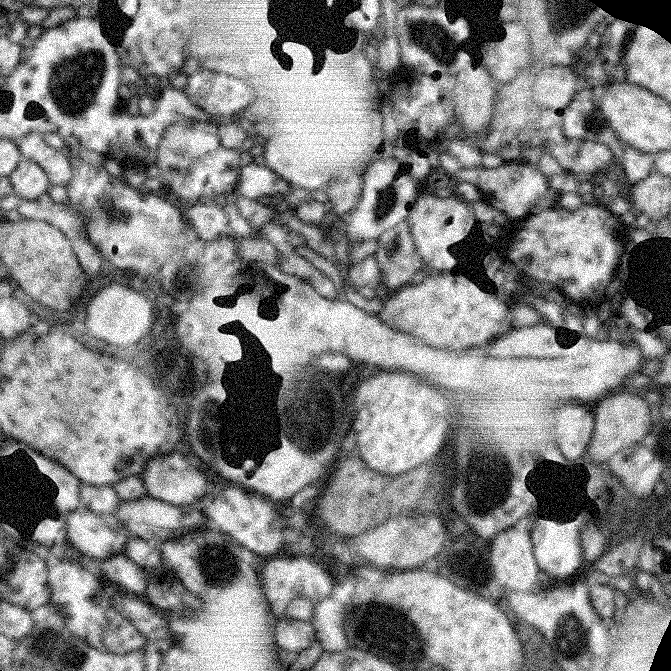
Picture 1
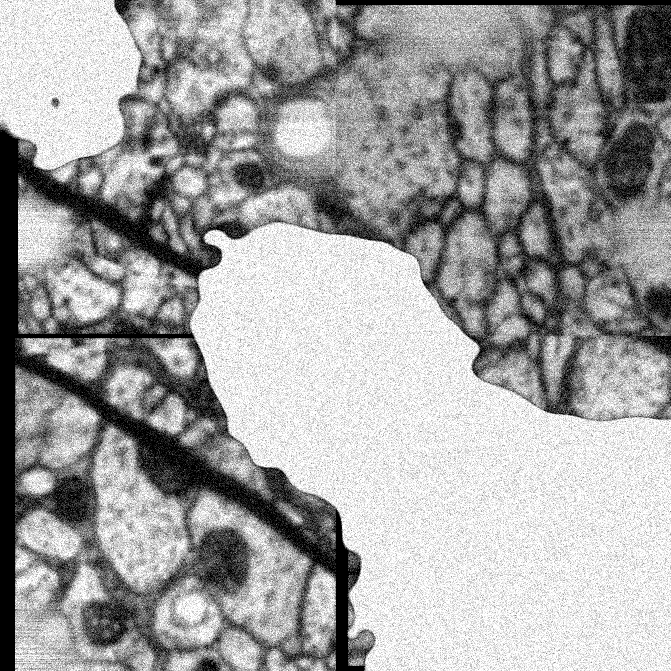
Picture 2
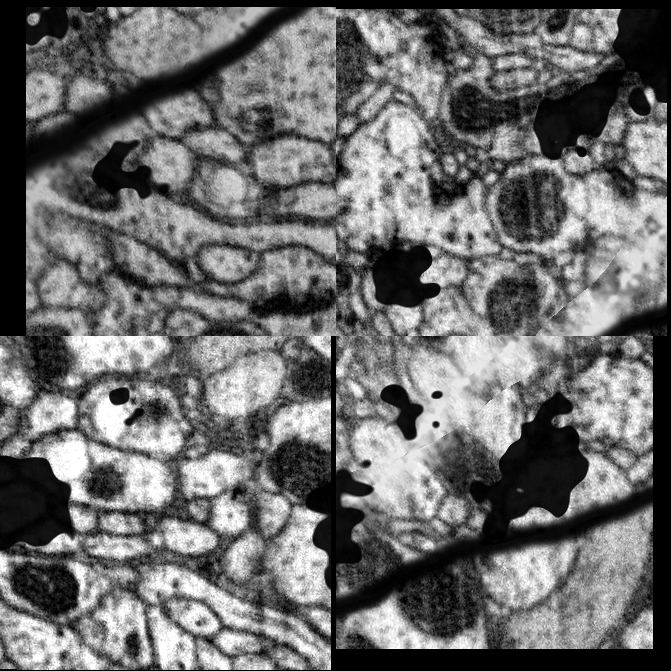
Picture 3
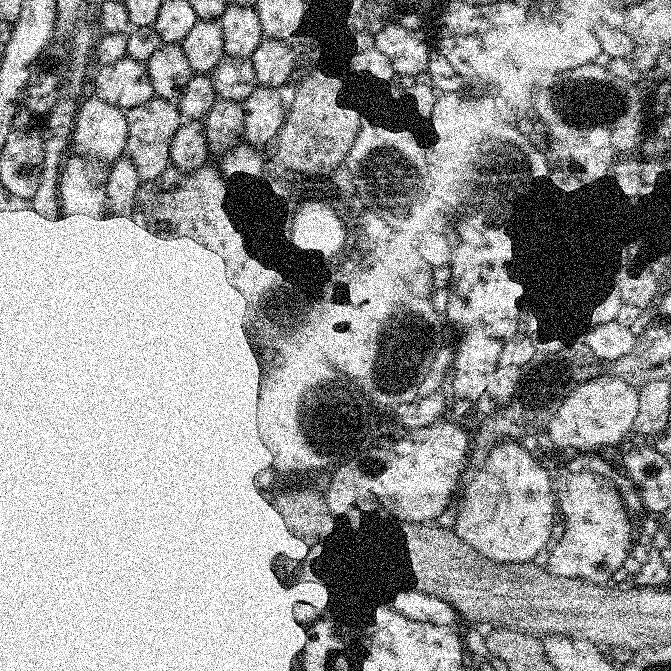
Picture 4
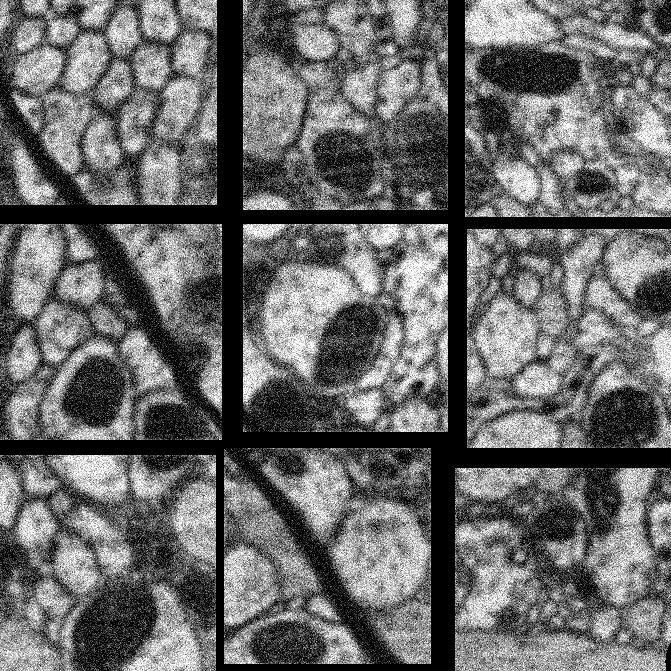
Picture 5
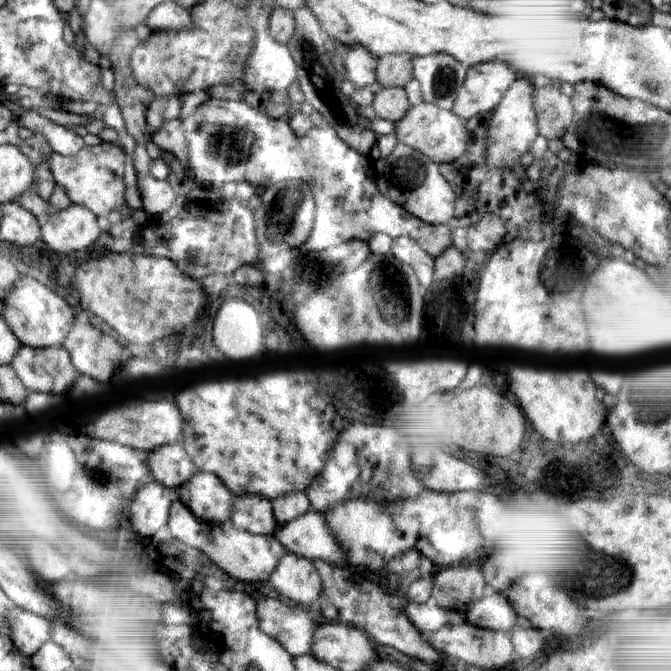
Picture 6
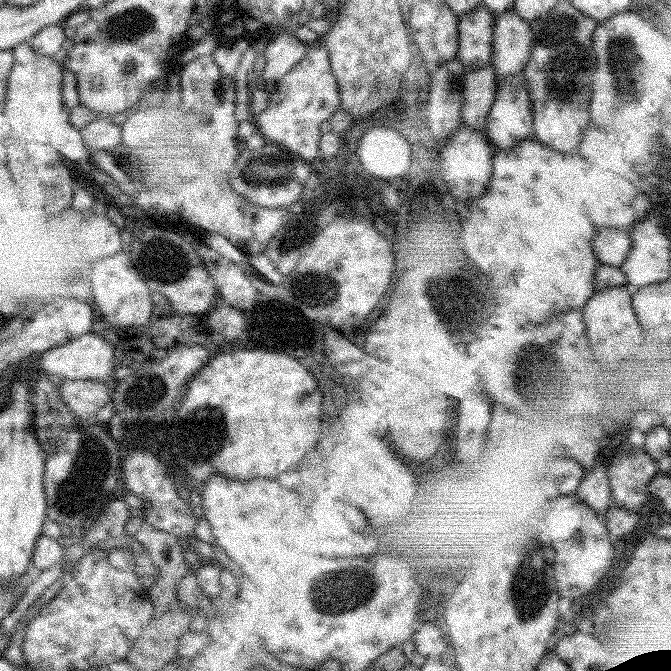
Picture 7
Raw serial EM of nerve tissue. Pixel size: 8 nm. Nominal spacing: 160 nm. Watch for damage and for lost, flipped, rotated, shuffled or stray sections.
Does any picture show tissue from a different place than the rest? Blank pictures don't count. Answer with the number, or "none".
none

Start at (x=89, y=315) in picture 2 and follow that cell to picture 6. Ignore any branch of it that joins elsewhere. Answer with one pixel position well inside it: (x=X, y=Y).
(x=485, y=84)

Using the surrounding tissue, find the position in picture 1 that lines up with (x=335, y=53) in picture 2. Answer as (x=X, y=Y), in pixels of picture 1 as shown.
(x=47, y=323)

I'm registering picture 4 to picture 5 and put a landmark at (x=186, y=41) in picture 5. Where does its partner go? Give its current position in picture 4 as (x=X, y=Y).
(x=265, y=72)

